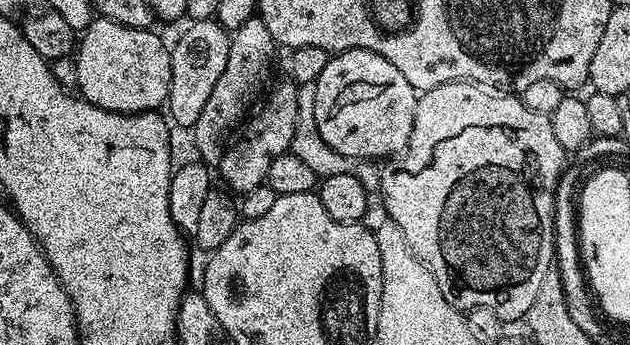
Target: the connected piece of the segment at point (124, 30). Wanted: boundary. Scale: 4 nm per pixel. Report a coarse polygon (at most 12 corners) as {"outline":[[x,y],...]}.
{"outline":[[93,17],[75,89],[119,114],[159,111],[172,52],[152,28]]}

